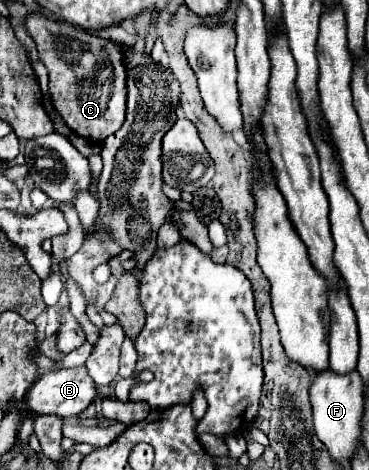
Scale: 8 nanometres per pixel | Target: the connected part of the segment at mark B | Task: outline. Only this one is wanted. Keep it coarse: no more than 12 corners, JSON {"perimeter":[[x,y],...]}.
{"perimeter":[[86,367],[36,379],[32,413],[76,417],[98,395]]}

